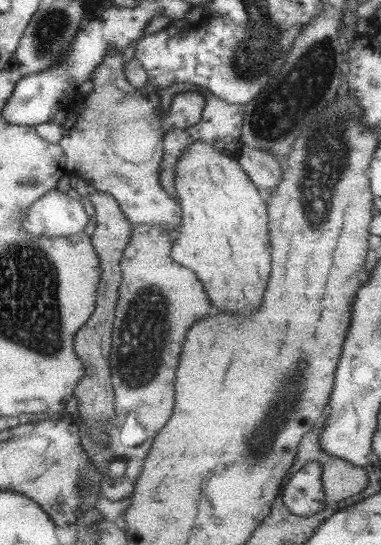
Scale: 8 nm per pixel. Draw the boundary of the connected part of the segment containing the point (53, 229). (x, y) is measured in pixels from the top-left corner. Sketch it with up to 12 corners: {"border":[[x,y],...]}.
{"border":[[60,190],[29,208],[23,229],[32,236],[70,236],[89,214]]}

